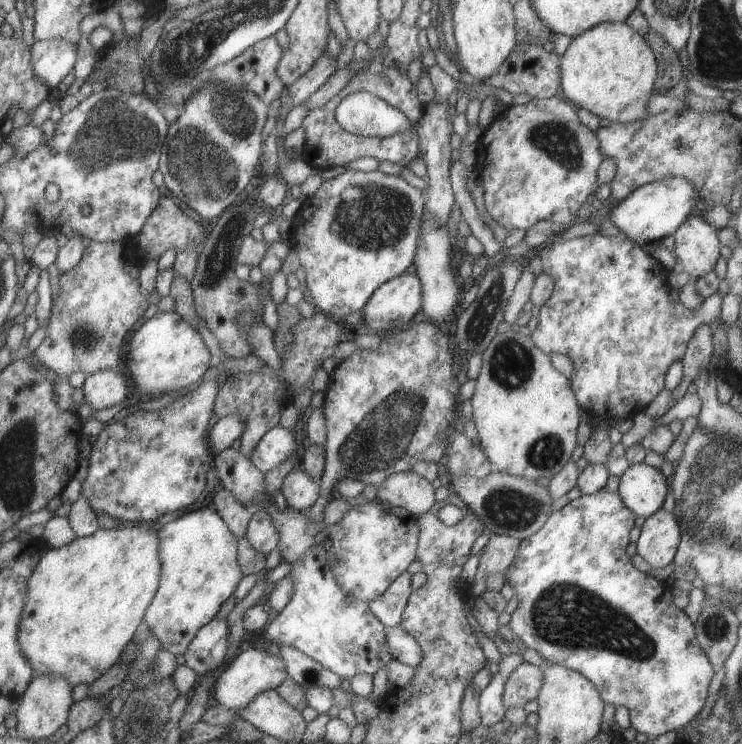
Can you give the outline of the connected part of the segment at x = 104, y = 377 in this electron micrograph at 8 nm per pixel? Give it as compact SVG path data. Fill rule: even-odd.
M107 369L86 375L80 388L83 405L89 405L94 411L122 402L127 394L125 377Z

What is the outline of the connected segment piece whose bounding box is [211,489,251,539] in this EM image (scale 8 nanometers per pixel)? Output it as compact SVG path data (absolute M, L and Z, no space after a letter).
M227 489L216 492L211 506L217 511L217 514L237 539L245 536L245 529L248 526L251 511L240 502L237 502L237 499Z

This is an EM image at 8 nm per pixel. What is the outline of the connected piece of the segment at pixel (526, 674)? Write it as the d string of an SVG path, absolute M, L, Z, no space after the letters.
M524 660L508 674L502 692L504 710L515 706L521 708L538 695L542 681L541 671L538 664Z

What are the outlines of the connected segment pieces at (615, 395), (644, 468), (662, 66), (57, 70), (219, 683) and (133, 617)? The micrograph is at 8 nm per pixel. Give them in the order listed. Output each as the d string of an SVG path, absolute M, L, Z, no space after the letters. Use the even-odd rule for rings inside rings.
M585 235L552 245L547 243L539 247L537 254L542 262L542 272L553 277L554 287L551 296L539 308L538 325L530 337L545 354L565 354L572 360L574 376L569 378L570 385L585 415L591 411L599 418L605 418L607 410L607 416L619 420L644 410L664 388L668 366L682 358L697 326L720 318L722 298L717 291L704 298L697 309L685 308L679 300L672 306L669 303L668 270L625 236Z
M641 461L629 465L619 477L621 502L637 517L653 514L665 498L669 483L658 468Z
M649 29L643 36L652 48L657 63L657 72L653 81L654 88L661 92L675 86L683 79L684 69L679 63L677 53L668 42L663 40L653 29Z
M63 39L35 41L29 61L33 76L49 90L56 89L61 79L73 70L76 47Z
M245 648L238 655L235 655L225 666L219 670L219 674L212 686L211 697L217 704L227 710L239 710L244 707L258 692L277 688L288 676L285 663L281 657L273 655L264 649Z
M152 521L135 523L135 526L118 530L98 528L91 536L75 537L69 544L65 544L61 548L46 548L39 554L37 564L32 568L31 574L26 580L24 603L16 632L16 639L21 654L35 674L57 675L58 677L63 677L71 688L77 684L85 684L89 688L90 684L97 680L111 665L117 664L117 659L120 657L126 644L132 640L136 631L142 627L143 613L157 590L161 565L158 559L158 538L156 532L157 527L153 525Z

